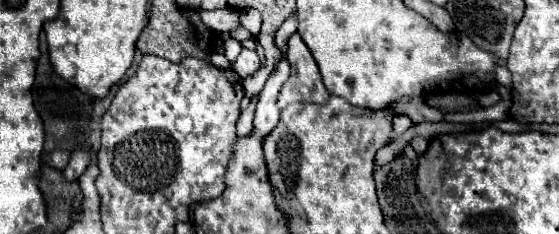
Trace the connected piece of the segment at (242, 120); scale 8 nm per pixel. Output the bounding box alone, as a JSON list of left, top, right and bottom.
[238,96,258,138]

